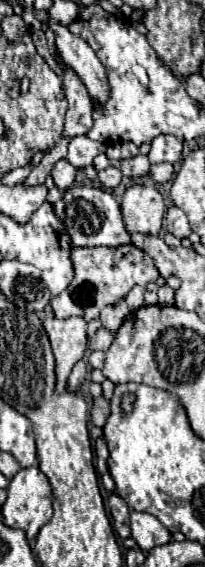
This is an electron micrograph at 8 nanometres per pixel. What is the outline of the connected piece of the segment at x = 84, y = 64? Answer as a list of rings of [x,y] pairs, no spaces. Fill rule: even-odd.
[[[48,22],[48,28],[56,36],[56,46],[62,62],[80,76],[92,100],[104,102],[104,98],[108,98],[108,80],[96,52],[88,46],[86,40],[74,36],[66,26]]]

